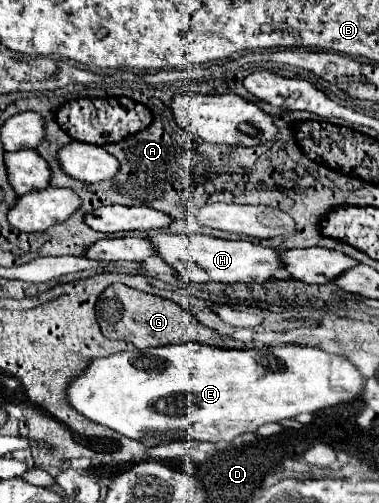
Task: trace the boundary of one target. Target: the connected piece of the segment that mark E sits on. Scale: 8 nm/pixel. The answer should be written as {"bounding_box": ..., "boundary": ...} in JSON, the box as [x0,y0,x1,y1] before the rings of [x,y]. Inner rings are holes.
{"bounding_box":[67,342,363,452],"boundary":[[[187,342],[187,344],[177,344],[177,346],[159,346],[159,348],[149,348],[149,350],[125,350],[125,352],[111,354],[111,356],[107,356],[107,358],[95,358],[95,360],[91,360],[91,362],[89,362],[89,366],[83,370],[83,374],[79,374],[77,378],[73,378],[73,380],[71,380],[71,384],[67,386],[67,402],[71,404],[71,408],[75,408],[75,410],[77,410],[79,414],[83,414],[85,418],[89,418],[89,420],[93,420],[93,422],[97,422],[97,424],[103,424],[103,426],[107,426],[107,428],[111,428],[111,430],[119,432],[121,436],[127,436],[127,438],[131,438],[131,440],[139,440],[141,444],[145,444],[145,446],[149,446],[149,448],[159,446],[161,442],[193,438],[193,440],[203,440],[203,442],[211,442],[211,444],[215,444],[215,451],[220,452],[223,449],[223,445],[226,444],[226,441],[231,442],[233,439],[235,441],[234,448],[239,448],[239,441],[240,448],[241,446],[245,446],[245,444],[248,444],[248,434],[256,434],[245,432],[255,432],[259,426],[263,426],[263,424],[267,424],[267,422],[279,422],[279,420],[283,420],[283,418],[293,418],[293,416],[297,416],[297,414],[301,414],[301,412],[317,412],[317,410],[323,410],[323,408],[329,408],[329,406],[341,404],[341,402],[351,402],[351,400],[355,400],[357,396],[361,396],[361,392],[363,392],[363,376],[359,374],[359,370],[357,370],[357,368],[355,368],[347,358],[343,358],[343,356],[335,356],[335,354],[327,354],[327,352],[319,350],[319,348],[309,348],[309,346],[267,346],[267,348],[255,348],[255,350],[223,350],[223,348],[213,348],[213,346],[205,346],[205,344],[199,344],[199,342]]]}

